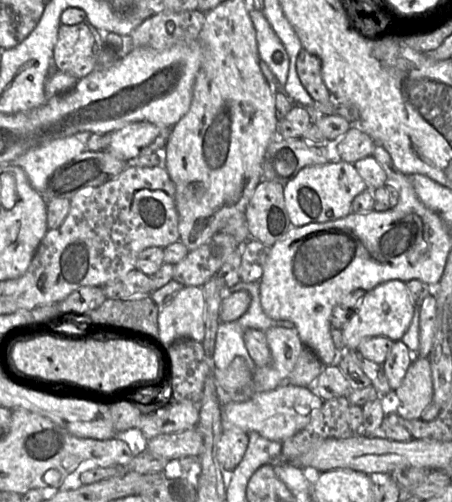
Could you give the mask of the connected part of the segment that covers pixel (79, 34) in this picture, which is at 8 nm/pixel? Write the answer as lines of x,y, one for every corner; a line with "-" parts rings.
87,20
75,25
61,24
53,49
55,67
79,80
94,70
102,48
99,31

